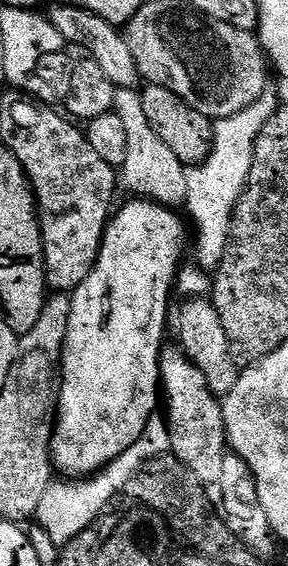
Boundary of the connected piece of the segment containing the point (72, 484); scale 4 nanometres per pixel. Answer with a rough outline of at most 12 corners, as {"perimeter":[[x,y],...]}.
{"perimeter":[[166,422],[100,472],[53,481],[37,525],[58,546],[100,516],[134,468],[170,443]]}

